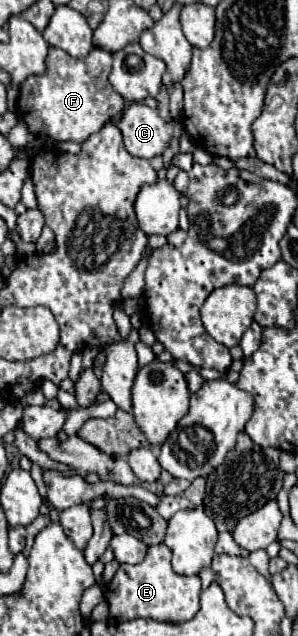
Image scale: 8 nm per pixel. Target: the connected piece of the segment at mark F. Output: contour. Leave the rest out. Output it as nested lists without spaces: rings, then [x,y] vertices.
[[[50,48],[46,58],[46,72],[22,82],[20,98],[16,102],[18,118],[24,118],[34,134],[46,134],[58,142],[74,140],[84,142],[90,134],[98,132],[106,120],[122,112],[124,100],[112,90],[108,76],[112,70],[112,54],[92,48],[86,58],[72,58],[60,48]]]

